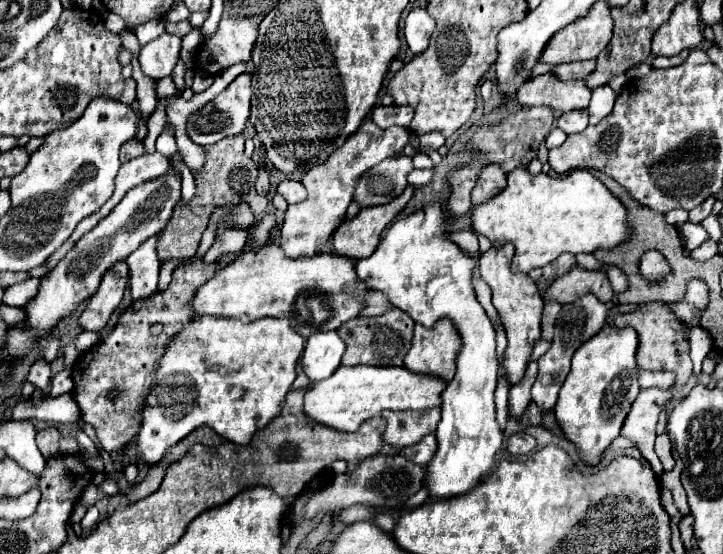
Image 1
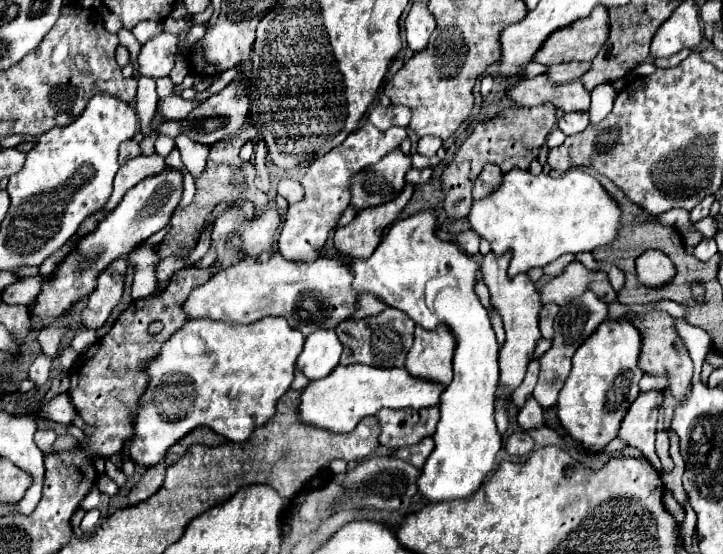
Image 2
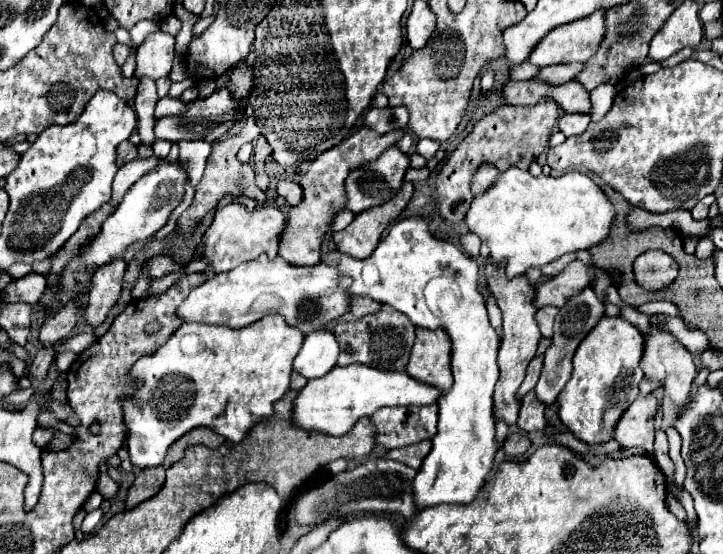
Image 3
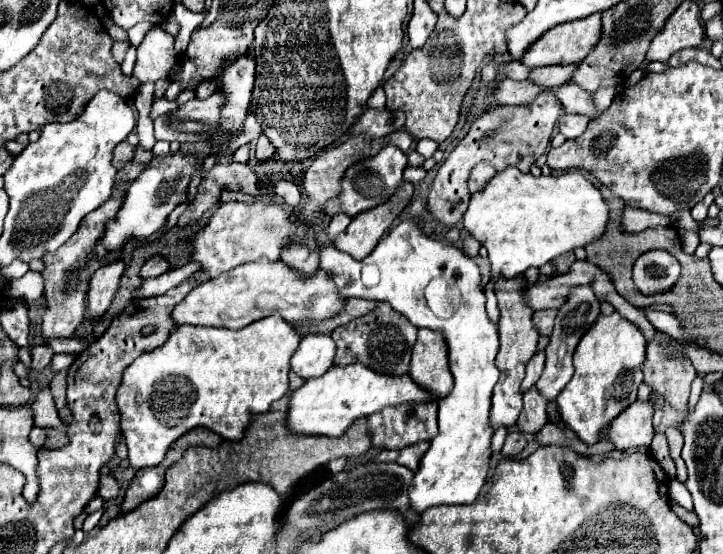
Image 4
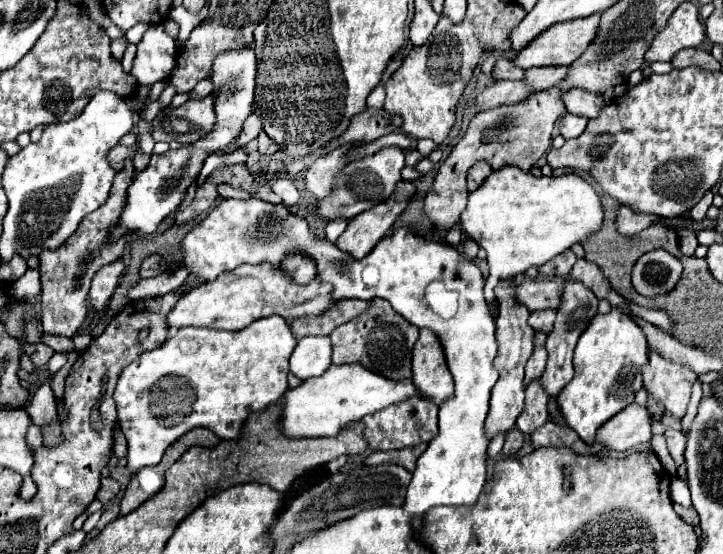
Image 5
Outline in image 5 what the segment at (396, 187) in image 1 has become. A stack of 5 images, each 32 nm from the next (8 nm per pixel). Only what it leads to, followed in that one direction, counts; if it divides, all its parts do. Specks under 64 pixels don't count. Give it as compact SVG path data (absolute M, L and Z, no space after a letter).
M390 146L390 148L382 148L380 152L366 156L362 160L354 160L350 162L338 176L338 186L334 190L332 196L324 198L318 208L316 214L324 220L336 220L336 218L354 218L364 210L370 210L372 206L384 202L390 198L390 194L394 192L396 184L400 182L400 170L404 168L404 150Z

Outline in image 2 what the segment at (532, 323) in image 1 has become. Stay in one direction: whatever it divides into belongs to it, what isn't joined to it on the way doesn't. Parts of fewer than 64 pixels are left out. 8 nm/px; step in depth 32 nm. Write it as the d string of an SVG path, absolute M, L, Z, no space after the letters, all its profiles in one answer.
M488 252L480 262L480 272L482 272L482 280L490 288L492 306L500 312L504 330L506 330L506 344L500 350L500 386L506 388L506 394L508 394L508 418L514 420L516 412L512 408L510 394L512 394L512 388L516 388L516 384L520 384L520 380L524 380L526 366L532 360L534 346L542 338L540 328L538 328L538 316L542 310L542 302L540 302L540 294L538 294L534 282L526 274L508 276L508 264L510 264L508 254L496 256L494 252Z

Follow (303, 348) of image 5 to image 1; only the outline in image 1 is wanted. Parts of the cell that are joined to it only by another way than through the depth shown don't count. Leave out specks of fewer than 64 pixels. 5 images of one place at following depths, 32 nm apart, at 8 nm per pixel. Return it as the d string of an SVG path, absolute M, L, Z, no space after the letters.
M316 332L306 340L302 368L312 382L330 378L340 366L346 344L338 332Z

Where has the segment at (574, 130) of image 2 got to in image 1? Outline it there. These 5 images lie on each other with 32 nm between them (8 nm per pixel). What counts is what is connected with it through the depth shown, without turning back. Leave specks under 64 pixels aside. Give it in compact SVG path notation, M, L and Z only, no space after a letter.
M570 110L558 118L558 128L562 128L566 134L582 132L586 126L588 126L588 110Z

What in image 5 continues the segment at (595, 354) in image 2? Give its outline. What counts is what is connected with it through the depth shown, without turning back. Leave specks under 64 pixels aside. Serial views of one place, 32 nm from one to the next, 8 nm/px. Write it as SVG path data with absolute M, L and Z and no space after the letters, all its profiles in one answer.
M612 308L610 314L598 314L584 330L574 352L576 374L558 394L558 404L566 424L576 430L586 444L594 442L602 424L634 402L634 396L642 386L642 376L638 374L644 364L648 364L646 336L642 328L618 308Z

